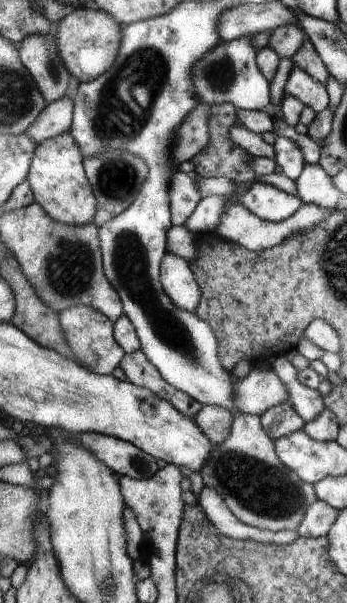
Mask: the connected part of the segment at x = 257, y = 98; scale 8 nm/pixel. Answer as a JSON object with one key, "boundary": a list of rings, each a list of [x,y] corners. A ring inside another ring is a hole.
{"boundary":[[[255,33],[243,35],[231,41],[221,41],[207,55],[203,55],[193,67],[193,85],[199,93],[199,103],[219,105],[231,102],[238,109],[259,111],[270,105],[271,82],[263,76],[256,62],[259,51],[251,41]]]}

